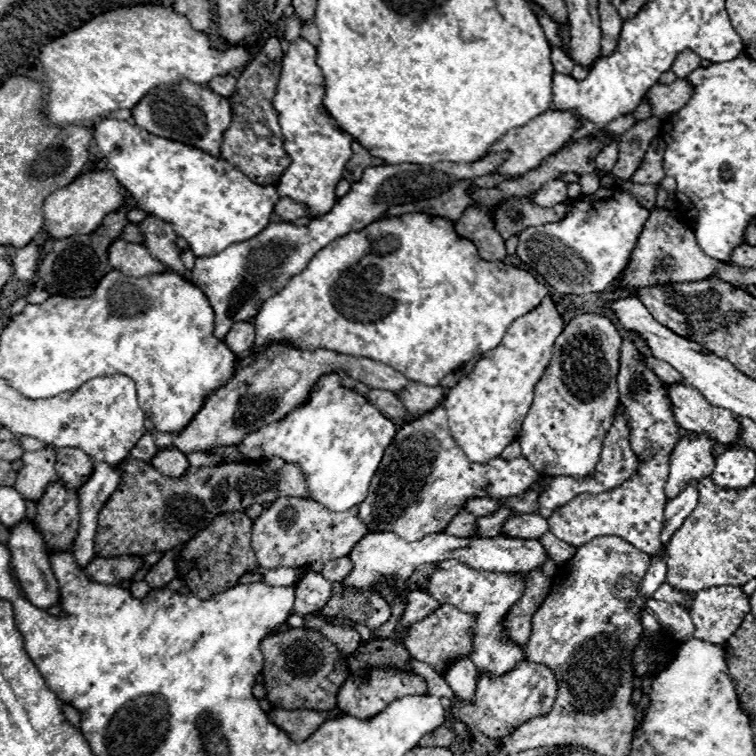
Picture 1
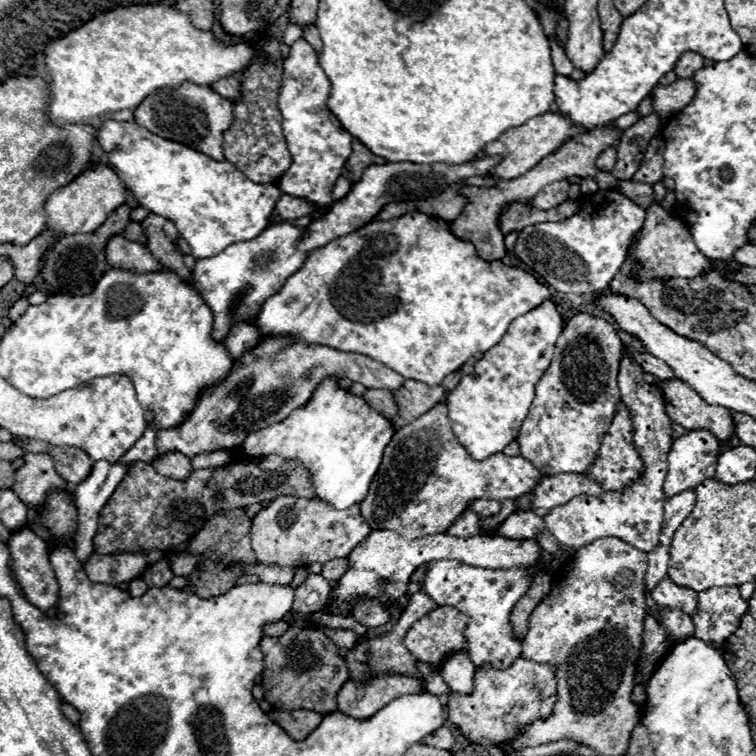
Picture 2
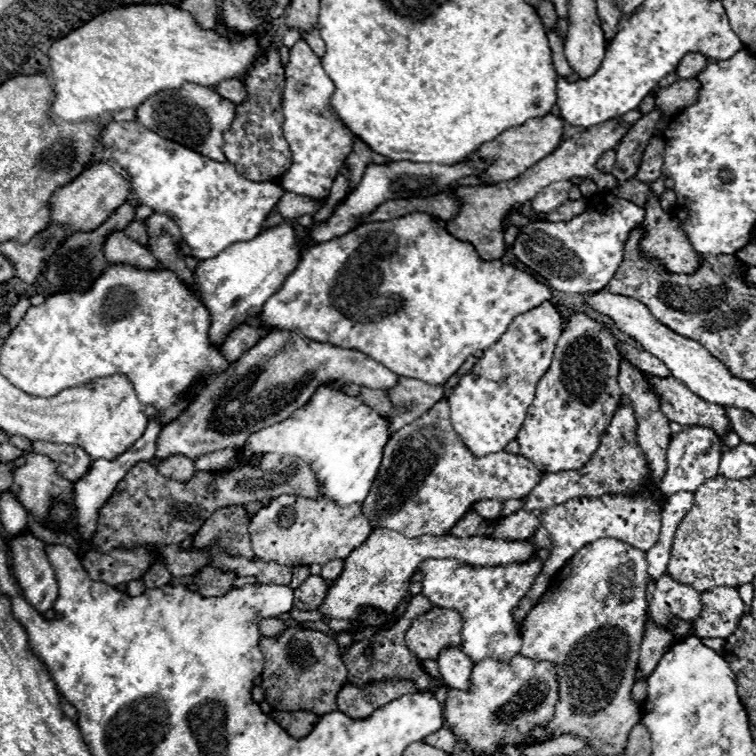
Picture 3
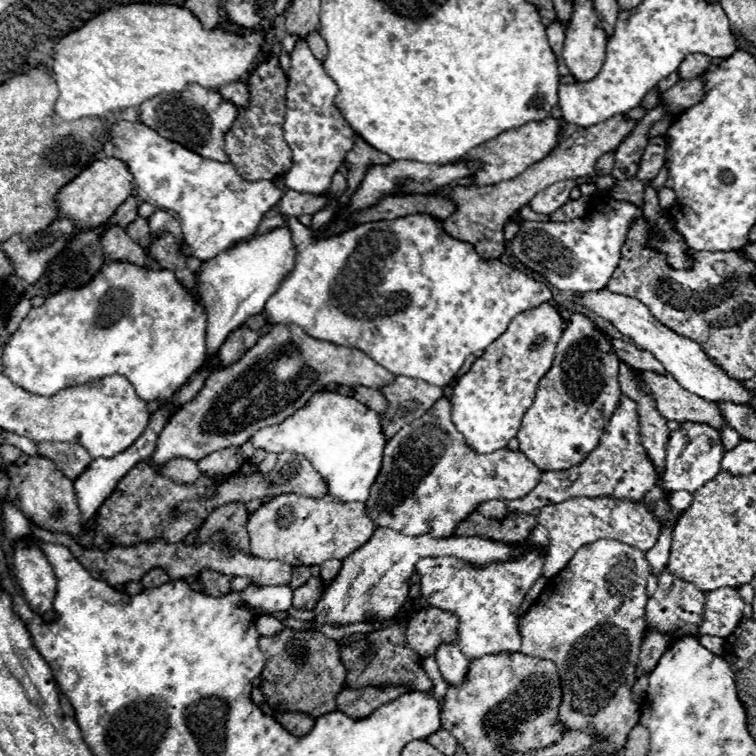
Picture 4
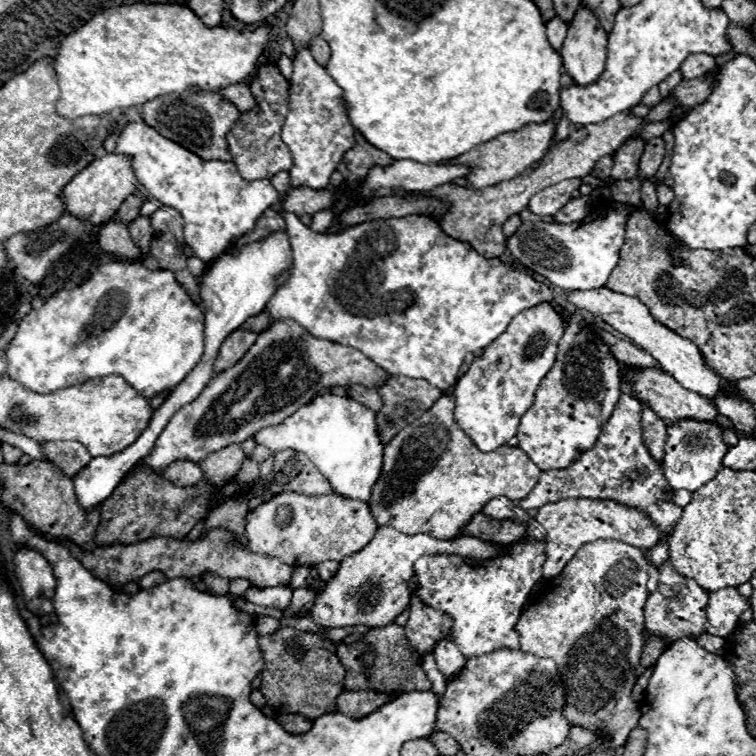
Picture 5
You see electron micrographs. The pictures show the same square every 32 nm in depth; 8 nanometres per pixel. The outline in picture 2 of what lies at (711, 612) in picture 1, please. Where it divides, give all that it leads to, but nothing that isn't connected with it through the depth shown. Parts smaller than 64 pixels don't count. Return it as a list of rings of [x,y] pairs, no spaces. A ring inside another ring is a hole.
[[[716,586],[698,594],[698,614],[694,620],[694,636],[708,642],[724,642],[740,626],[748,604],[736,586]]]

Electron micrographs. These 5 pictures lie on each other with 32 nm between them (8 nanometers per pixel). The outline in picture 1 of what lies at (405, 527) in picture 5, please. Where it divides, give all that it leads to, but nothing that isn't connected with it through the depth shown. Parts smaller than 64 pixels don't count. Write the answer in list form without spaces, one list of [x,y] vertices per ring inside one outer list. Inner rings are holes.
[[[436,406],[426,412],[422,418],[402,426],[394,442],[384,450],[382,466],[370,482],[366,502],[362,502],[360,518],[370,532],[396,532],[404,540],[420,540],[428,534],[444,532],[452,518],[464,510],[466,500],[470,498],[510,498],[518,496],[536,486],[540,480],[538,470],[526,458],[504,460],[502,456],[492,458],[486,464],[468,462],[462,448],[454,442],[446,408]]]

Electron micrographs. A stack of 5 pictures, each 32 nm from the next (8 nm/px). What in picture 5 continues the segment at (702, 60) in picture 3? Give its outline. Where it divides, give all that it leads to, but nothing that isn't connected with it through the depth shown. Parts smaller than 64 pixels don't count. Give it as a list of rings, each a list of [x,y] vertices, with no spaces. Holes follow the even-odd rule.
[[[692,54],[690,58],[686,58],[686,62],[682,62],[680,72],[686,80],[692,78],[700,78],[704,74],[708,74],[712,68],[716,68],[716,58],[710,54]]]

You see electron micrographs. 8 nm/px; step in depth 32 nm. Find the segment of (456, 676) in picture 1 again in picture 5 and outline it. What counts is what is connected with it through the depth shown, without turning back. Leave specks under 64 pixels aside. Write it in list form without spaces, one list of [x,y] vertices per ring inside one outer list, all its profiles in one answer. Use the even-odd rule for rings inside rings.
[[[438,640],[436,646],[434,646],[434,650],[432,650],[432,654],[434,654],[434,660],[436,660],[438,670],[446,678],[454,676],[464,666],[464,662],[466,662],[466,656],[450,640]]]

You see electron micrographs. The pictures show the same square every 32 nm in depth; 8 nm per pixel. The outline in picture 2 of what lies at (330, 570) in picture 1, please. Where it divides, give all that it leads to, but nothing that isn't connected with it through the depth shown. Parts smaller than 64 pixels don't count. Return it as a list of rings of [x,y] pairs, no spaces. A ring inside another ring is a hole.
[[[336,558],[336,560],[330,560],[330,562],[326,562],[324,566],[322,566],[322,576],[326,578],[326,580],[338,580],[338,578],[342,578],[342,574],[346,572],[346,568],[348,568],[348,564],[346,564],[346,558]]]

